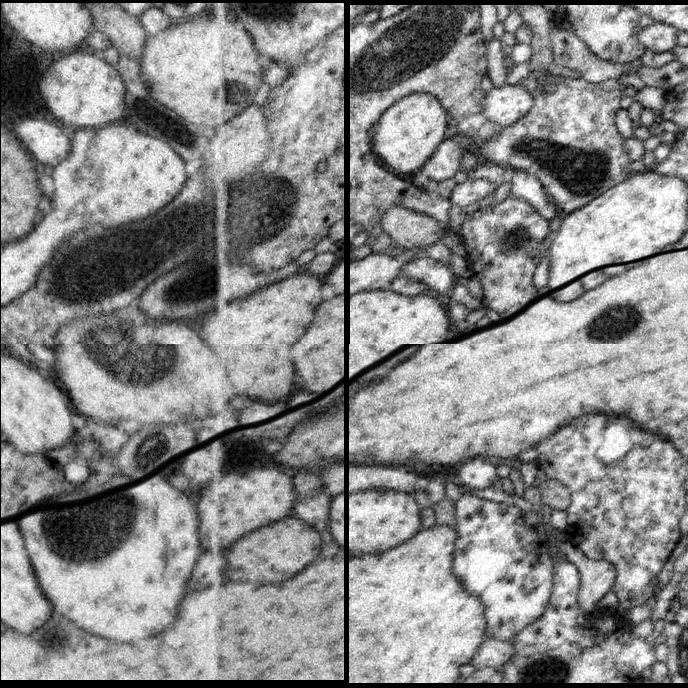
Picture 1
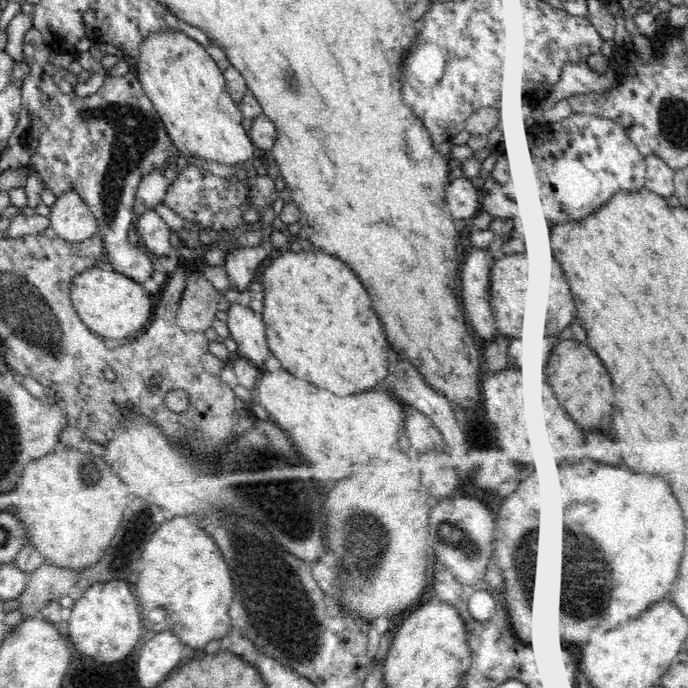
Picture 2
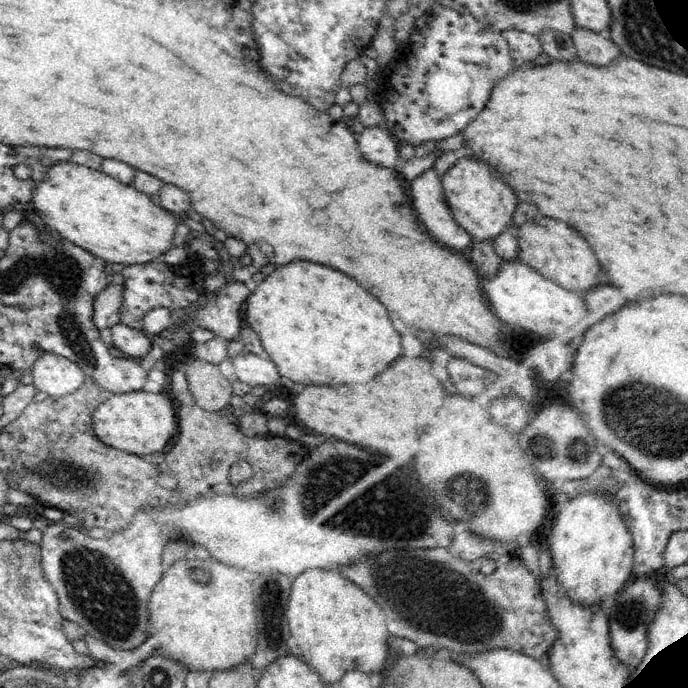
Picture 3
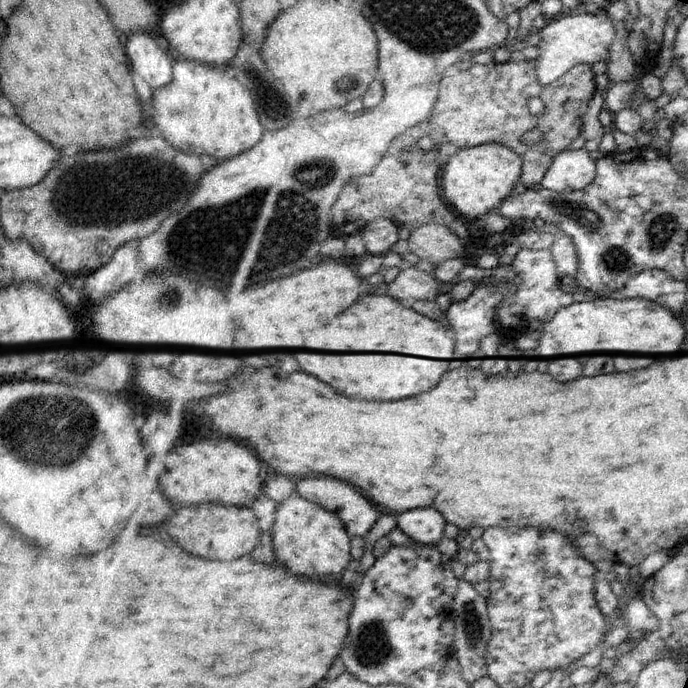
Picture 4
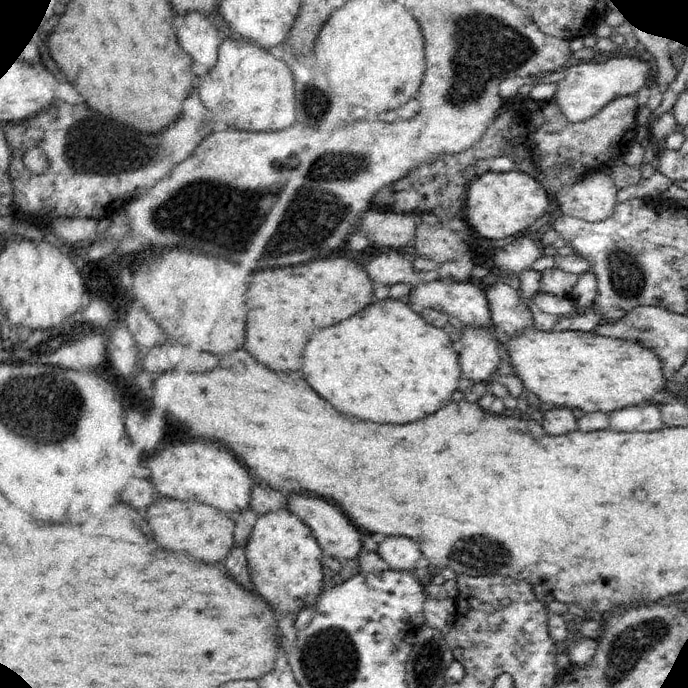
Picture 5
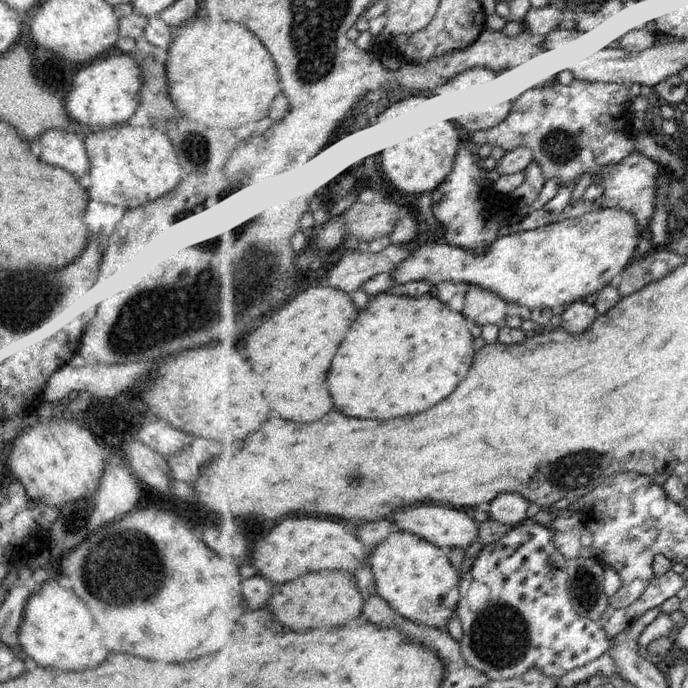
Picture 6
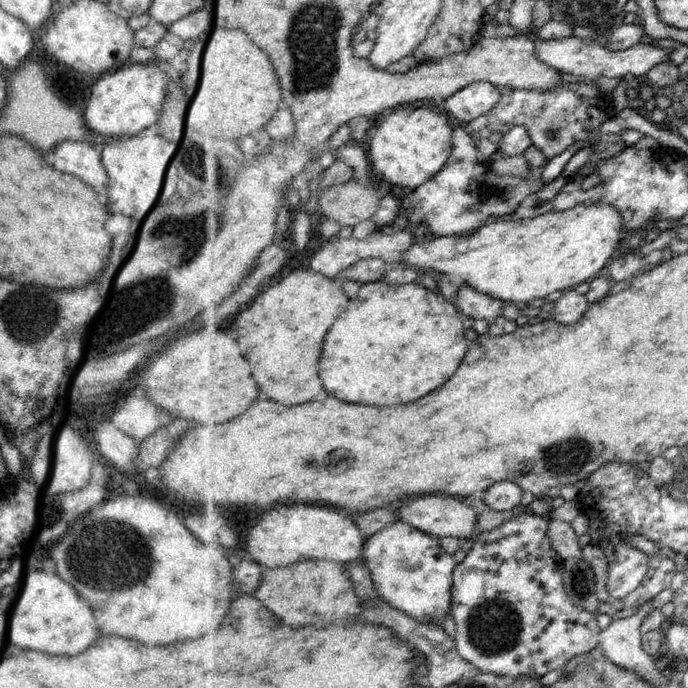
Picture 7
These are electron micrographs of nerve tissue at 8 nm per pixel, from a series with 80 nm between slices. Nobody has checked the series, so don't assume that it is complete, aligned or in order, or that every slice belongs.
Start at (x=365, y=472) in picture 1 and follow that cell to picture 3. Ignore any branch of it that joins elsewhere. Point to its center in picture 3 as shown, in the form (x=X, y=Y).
(x=427, y=198)

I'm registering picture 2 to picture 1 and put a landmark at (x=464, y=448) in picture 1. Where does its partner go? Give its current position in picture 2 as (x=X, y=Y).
(x=435, y=218)

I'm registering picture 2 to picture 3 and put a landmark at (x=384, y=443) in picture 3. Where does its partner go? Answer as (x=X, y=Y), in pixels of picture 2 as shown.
(x=318, y=450)

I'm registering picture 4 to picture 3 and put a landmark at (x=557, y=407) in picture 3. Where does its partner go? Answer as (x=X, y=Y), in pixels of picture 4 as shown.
(x=130, y=386)

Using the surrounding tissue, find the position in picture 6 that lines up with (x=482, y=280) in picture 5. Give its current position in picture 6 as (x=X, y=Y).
(x=436, y=229)

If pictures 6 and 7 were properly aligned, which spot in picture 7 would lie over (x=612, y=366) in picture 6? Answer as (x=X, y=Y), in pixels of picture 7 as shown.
(x=600, y=351)

